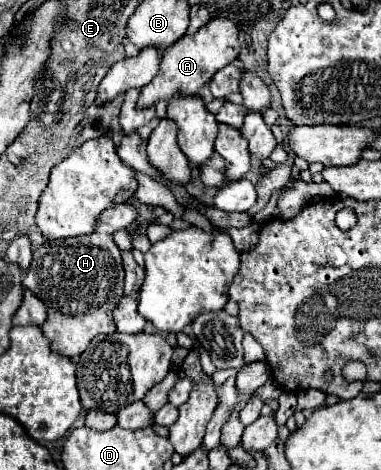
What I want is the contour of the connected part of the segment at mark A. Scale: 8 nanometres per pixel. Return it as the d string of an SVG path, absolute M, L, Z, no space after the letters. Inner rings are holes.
M227 16L211 18L195 34L185 34L173 46L163 50L163 60L161 60L161 68L159 68L157 76L147 86L141 88L139 108L147 108L151 104L157 104L159 100L171 100L179 92L197 94L203 86L207 86L207 82L211 80L211 74L215 74L215 70L221 70L223 66L231 64L239 56L239 50L241 50L239 26Z

